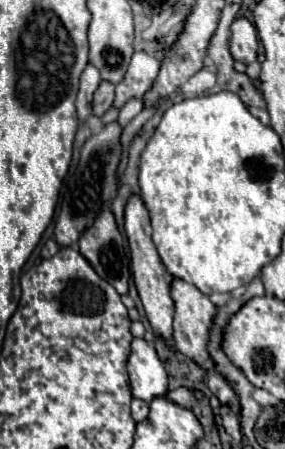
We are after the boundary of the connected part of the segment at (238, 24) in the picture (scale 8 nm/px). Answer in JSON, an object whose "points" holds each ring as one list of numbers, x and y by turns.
{"points":[[237,17,231,23,231,55,237,61,253,63,257,59,257,29,247,17]]}

